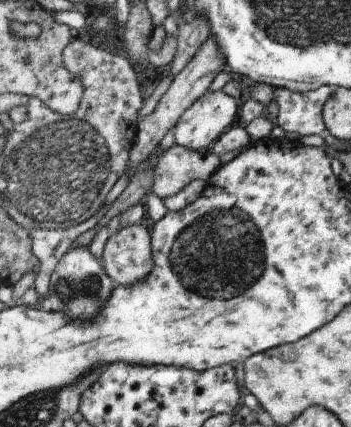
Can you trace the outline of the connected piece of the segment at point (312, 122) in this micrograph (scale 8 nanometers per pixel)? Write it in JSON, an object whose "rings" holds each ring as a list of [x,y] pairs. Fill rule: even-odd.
{"rings":[[[318,87],[308,93],[292,93],[286,89],[274,89],[274,101],[278,103],[276,125],[284,133],[320,135],[324,131],[322,107],[332,95],[332,87]]]}

